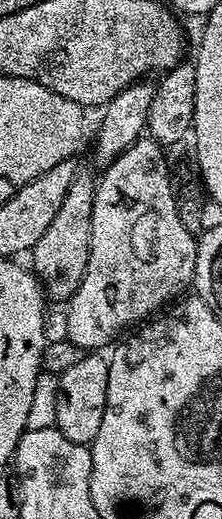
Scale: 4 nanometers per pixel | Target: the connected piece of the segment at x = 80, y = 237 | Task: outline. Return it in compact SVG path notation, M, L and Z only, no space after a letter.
M87 167L80 168L69 186L69 191L65 194L65 200L61 202L61 211L53 215L49 227L45 227L45 235L41 235L41 239L37 239L37 243L29 251L29 258L31 257L29 265L41 282L42 292L48 298L51 296L60 303L66 302L75 294L87 270L93 235L96 184L96 174L91 174Z

